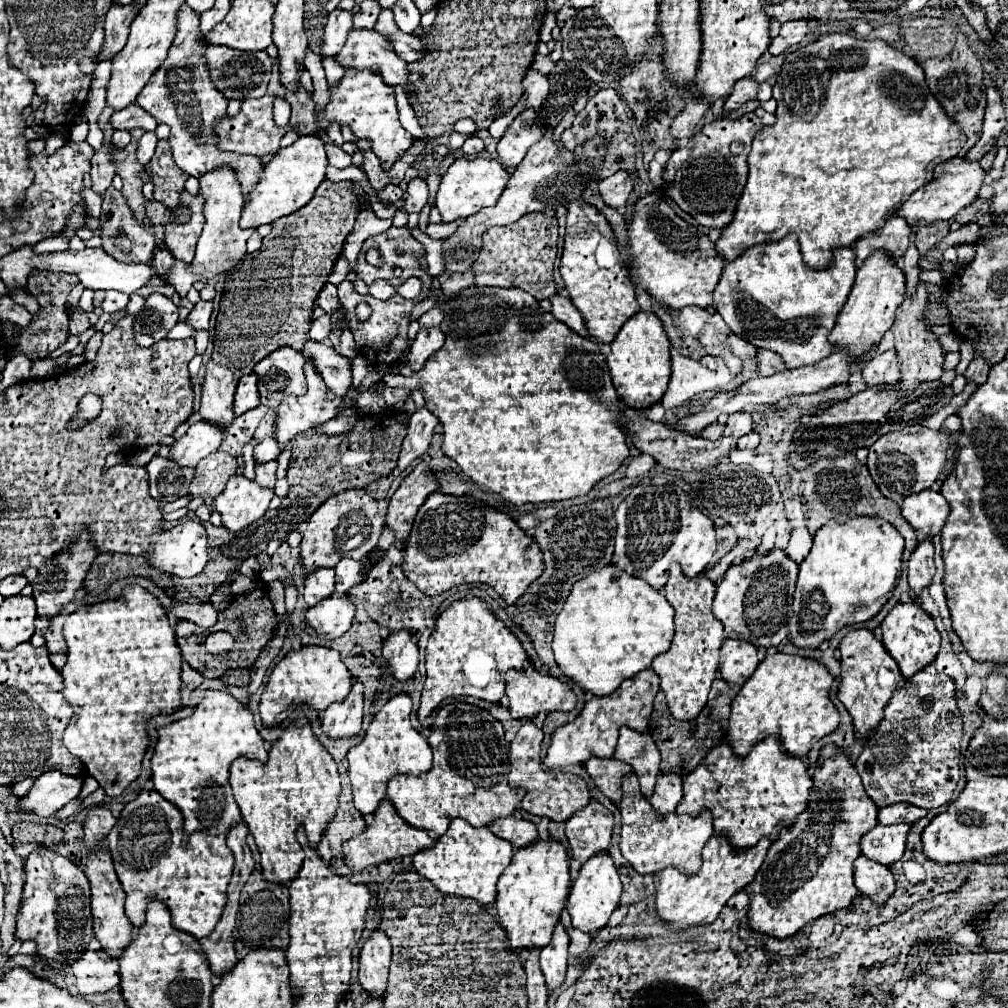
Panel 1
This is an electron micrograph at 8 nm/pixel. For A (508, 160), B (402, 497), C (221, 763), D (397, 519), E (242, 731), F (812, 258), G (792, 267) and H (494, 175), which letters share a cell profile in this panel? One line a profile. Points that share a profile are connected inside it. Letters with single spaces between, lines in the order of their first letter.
A
B D
C E
F
G
H

